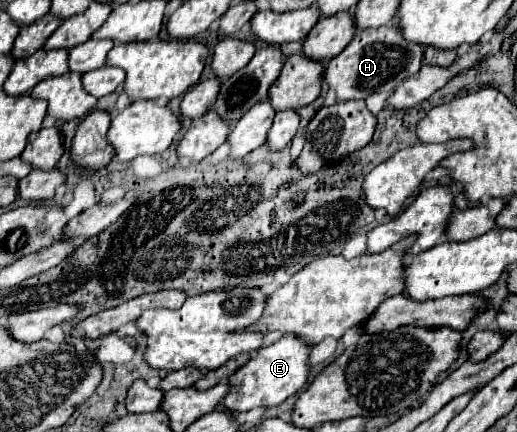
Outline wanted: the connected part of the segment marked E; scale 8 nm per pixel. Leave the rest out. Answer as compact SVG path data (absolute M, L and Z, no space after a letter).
M285 334L275 344L265 346L229 378L231 392L225 396L225 400L221 400L221 406L231 412L247 412L257 406L277 406L285 402L307 384L311 372L311 348L313 346L307 346L303 338L295 338L295 334Z

